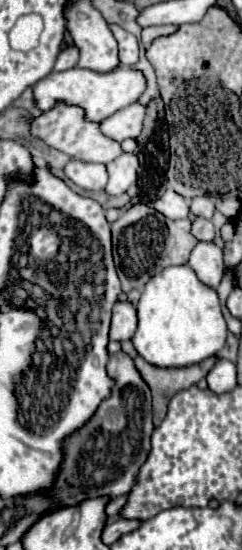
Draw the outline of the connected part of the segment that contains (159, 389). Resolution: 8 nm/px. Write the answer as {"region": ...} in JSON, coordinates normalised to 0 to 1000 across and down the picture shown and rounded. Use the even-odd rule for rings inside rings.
{"region":[[[583,647],[558,651],[558,665],[591,691],[616,698],[624,716],[632,716],[632,771],[640,778],[674,767],[682,745],[715,716],[740,709],[764,709],[798,698],[814,698],[831,687],[855,684],[855,676],[880,669],[897,651],[855,651],[847,658],[822,658],[814,665],[756,665],[756,669],[657,669],[657,665],[616,665]]]}

